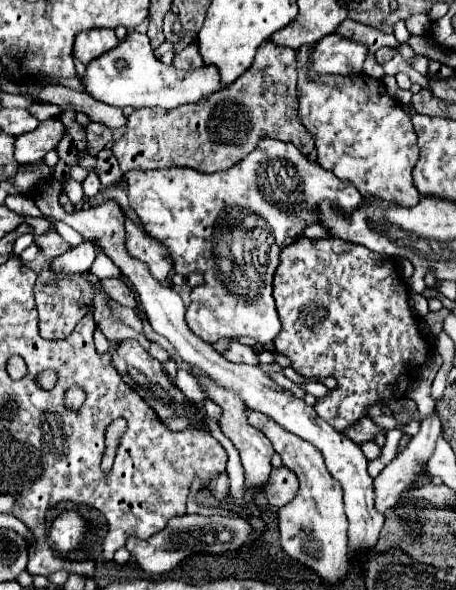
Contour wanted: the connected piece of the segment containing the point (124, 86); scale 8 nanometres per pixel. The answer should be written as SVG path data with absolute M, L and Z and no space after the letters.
M132 32L120 46L102 54L86 66L86 78L82 82L90 96L112 106L150 106L150 108L176 108L180 104L200 102L226 84L220 80L216 66L202 66L196 70L178 70L174 66L164 66L154 58L150 40L146 34Z

